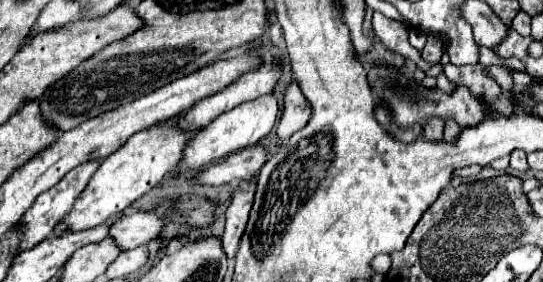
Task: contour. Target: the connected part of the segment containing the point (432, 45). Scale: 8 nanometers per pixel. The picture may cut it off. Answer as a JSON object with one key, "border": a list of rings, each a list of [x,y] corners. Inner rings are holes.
{"border":[[[436,34],[428,36],[428,42],[426,42],[424,50],[422,50],[422,58],[424,58],[426,62],[434,64],[434,62],[440,60],[442,54],[444,54],[444,42],[442,42],[442,38],[436,36]]]}

